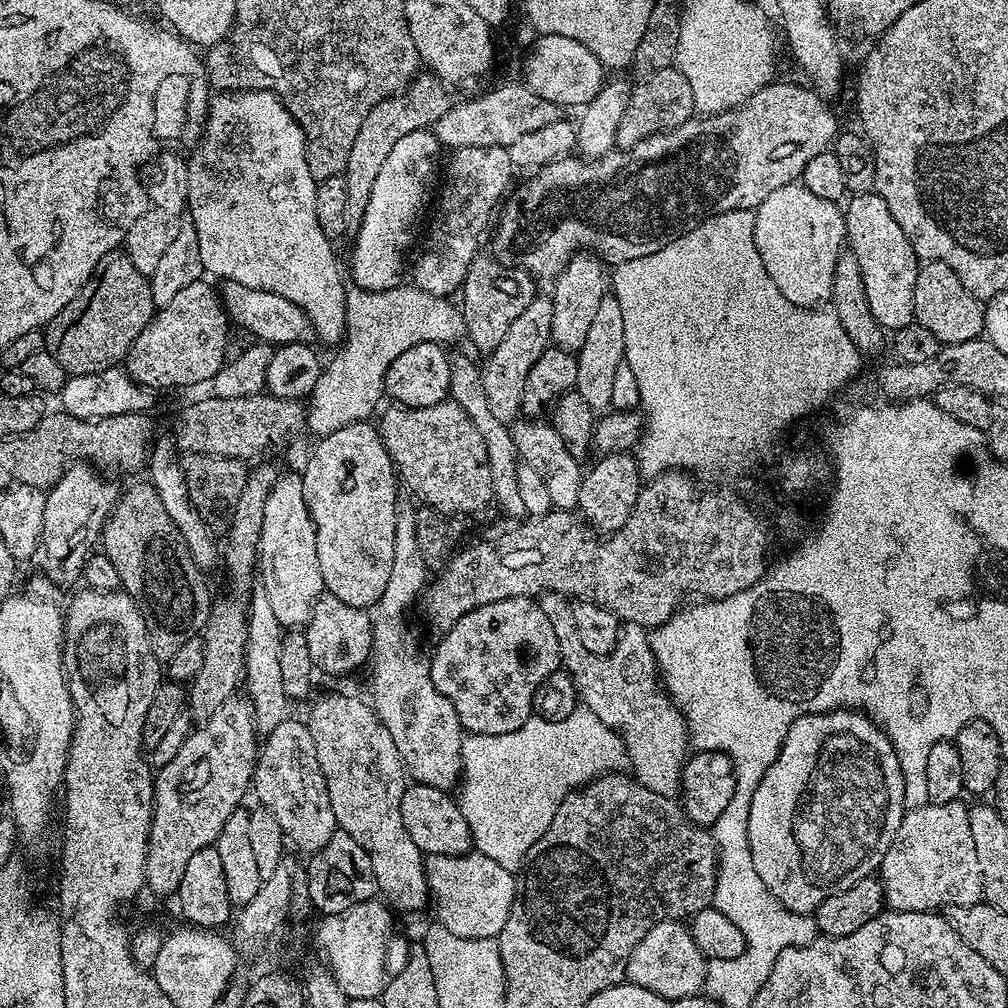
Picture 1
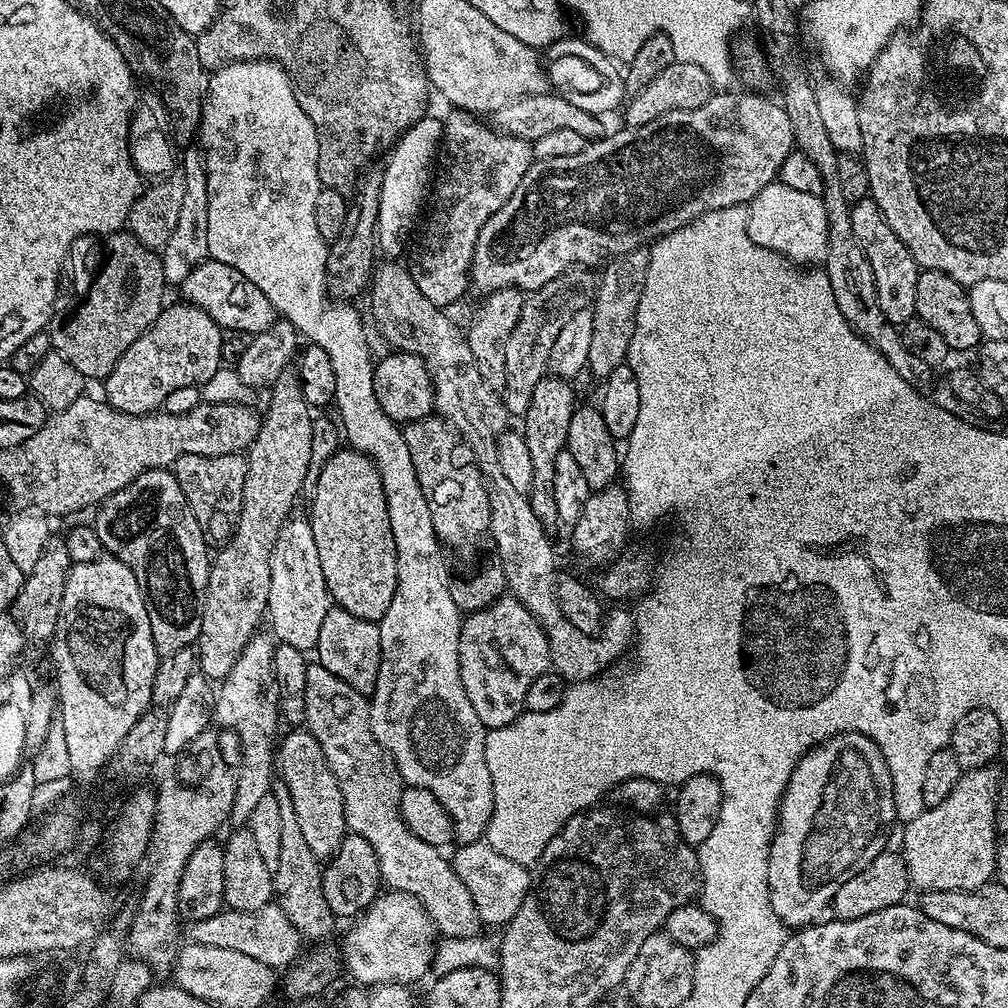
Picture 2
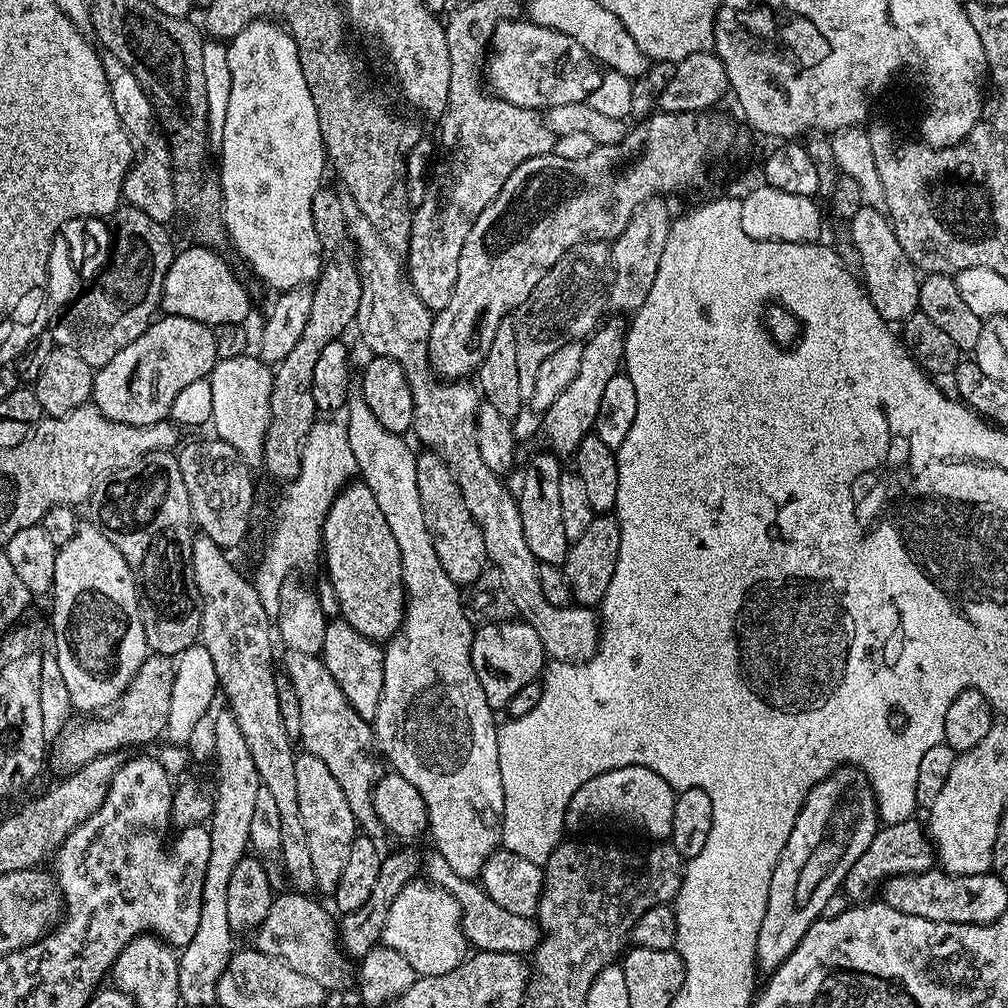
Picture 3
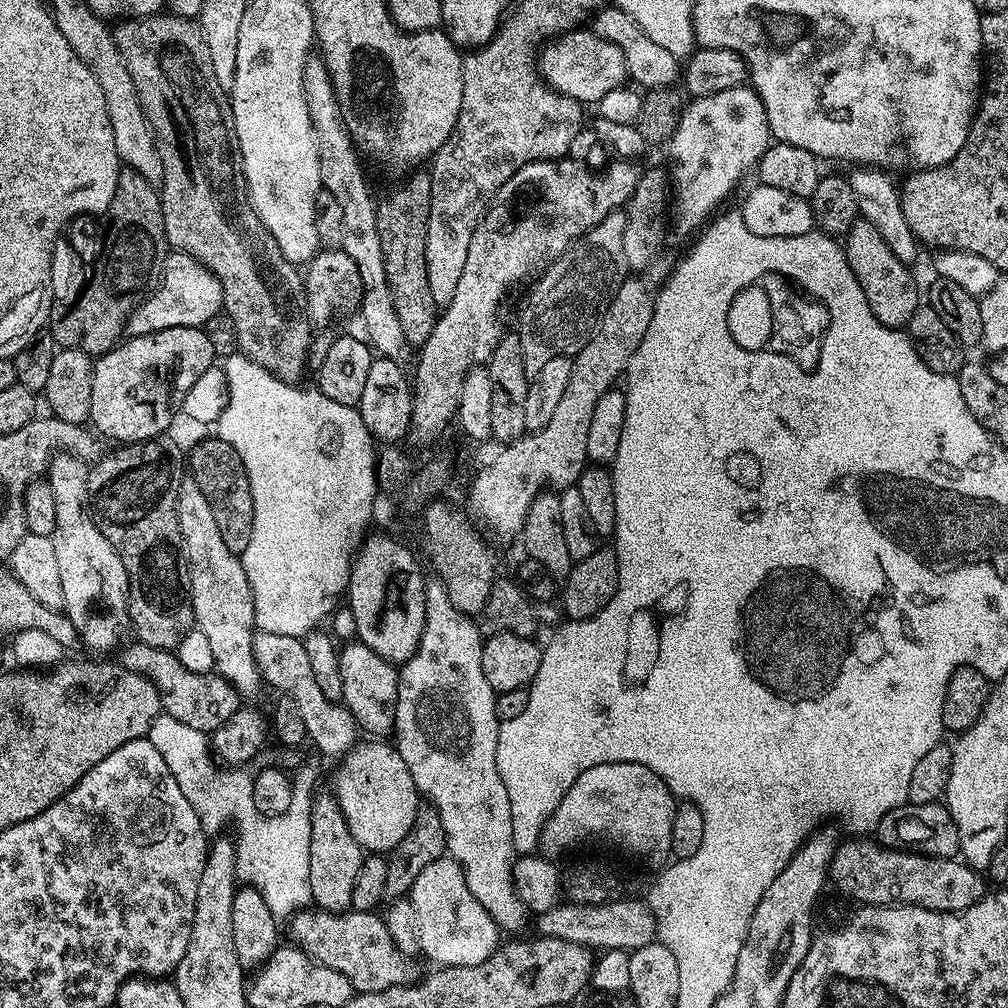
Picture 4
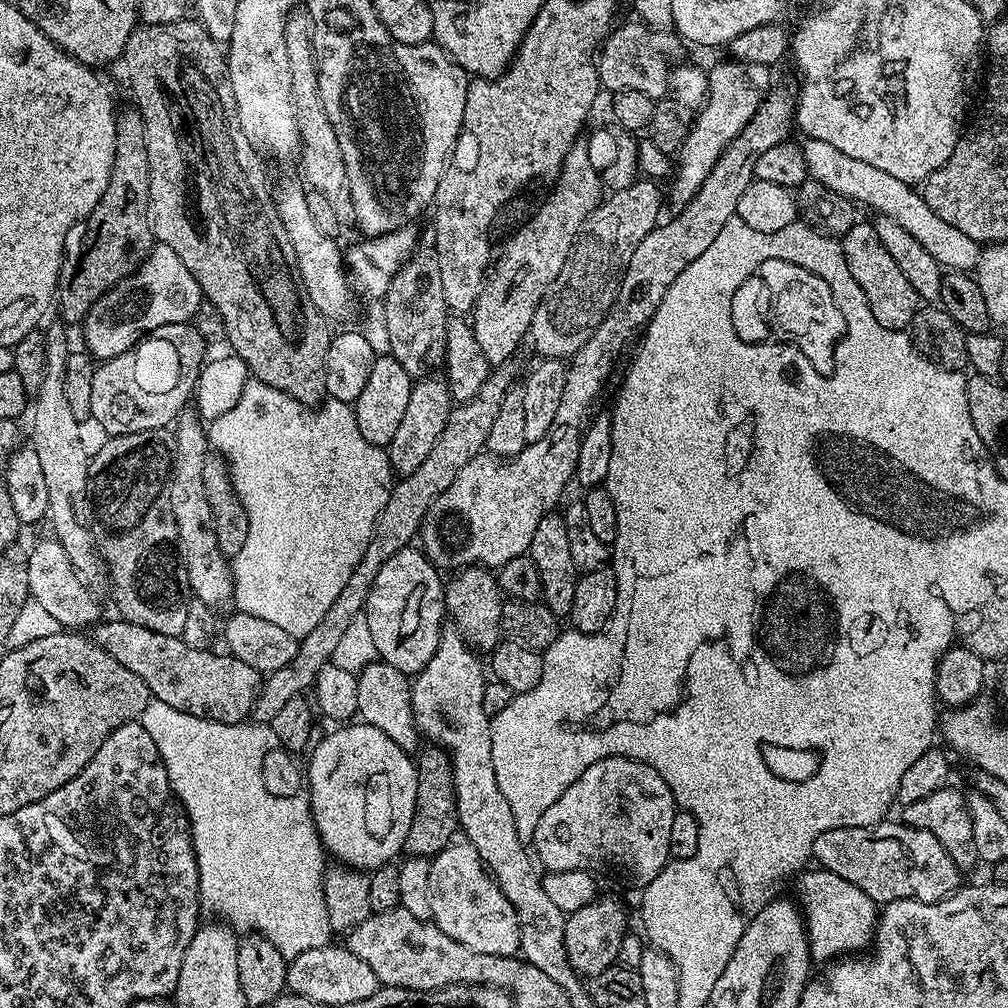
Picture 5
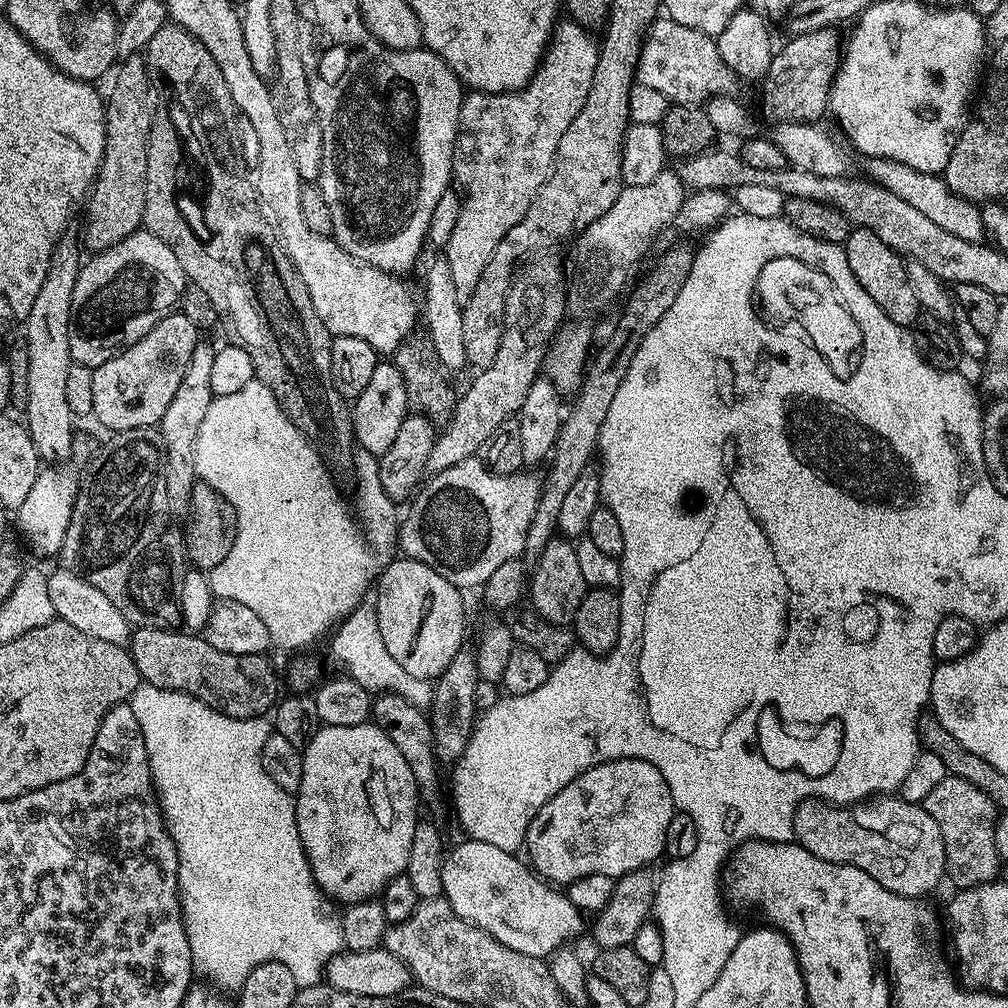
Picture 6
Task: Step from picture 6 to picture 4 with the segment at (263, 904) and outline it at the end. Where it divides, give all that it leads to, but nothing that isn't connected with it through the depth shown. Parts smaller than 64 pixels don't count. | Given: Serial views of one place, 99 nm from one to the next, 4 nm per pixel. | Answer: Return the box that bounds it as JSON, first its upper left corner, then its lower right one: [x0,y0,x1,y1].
[146,714,317,922]

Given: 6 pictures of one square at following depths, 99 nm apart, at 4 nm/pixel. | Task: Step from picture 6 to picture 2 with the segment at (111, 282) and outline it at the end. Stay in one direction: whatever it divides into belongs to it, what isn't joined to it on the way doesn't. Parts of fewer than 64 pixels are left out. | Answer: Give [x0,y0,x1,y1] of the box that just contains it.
[182,258,278,334]

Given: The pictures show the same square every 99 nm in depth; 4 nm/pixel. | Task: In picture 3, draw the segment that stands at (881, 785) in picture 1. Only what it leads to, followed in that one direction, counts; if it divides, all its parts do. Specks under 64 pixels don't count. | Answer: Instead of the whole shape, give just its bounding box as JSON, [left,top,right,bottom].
[756,766,876,973]

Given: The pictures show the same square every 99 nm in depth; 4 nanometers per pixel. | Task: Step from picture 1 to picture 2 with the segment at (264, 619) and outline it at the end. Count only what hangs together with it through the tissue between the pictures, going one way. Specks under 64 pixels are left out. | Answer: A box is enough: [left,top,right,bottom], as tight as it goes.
[213,632,280,826]

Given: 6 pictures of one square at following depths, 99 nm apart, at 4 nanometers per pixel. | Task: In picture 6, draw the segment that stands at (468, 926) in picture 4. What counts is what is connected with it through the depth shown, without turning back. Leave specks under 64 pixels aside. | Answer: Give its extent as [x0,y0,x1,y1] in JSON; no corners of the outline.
[442,838,586,958]

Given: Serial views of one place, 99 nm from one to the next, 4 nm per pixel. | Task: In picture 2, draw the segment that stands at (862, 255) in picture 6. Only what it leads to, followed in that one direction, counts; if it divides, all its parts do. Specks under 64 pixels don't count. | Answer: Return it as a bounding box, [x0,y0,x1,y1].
[851,199,921,326]

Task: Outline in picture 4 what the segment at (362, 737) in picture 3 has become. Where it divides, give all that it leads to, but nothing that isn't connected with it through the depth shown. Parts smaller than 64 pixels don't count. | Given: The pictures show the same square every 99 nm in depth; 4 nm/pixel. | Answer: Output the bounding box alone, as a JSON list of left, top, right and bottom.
[254,631,358,758]

